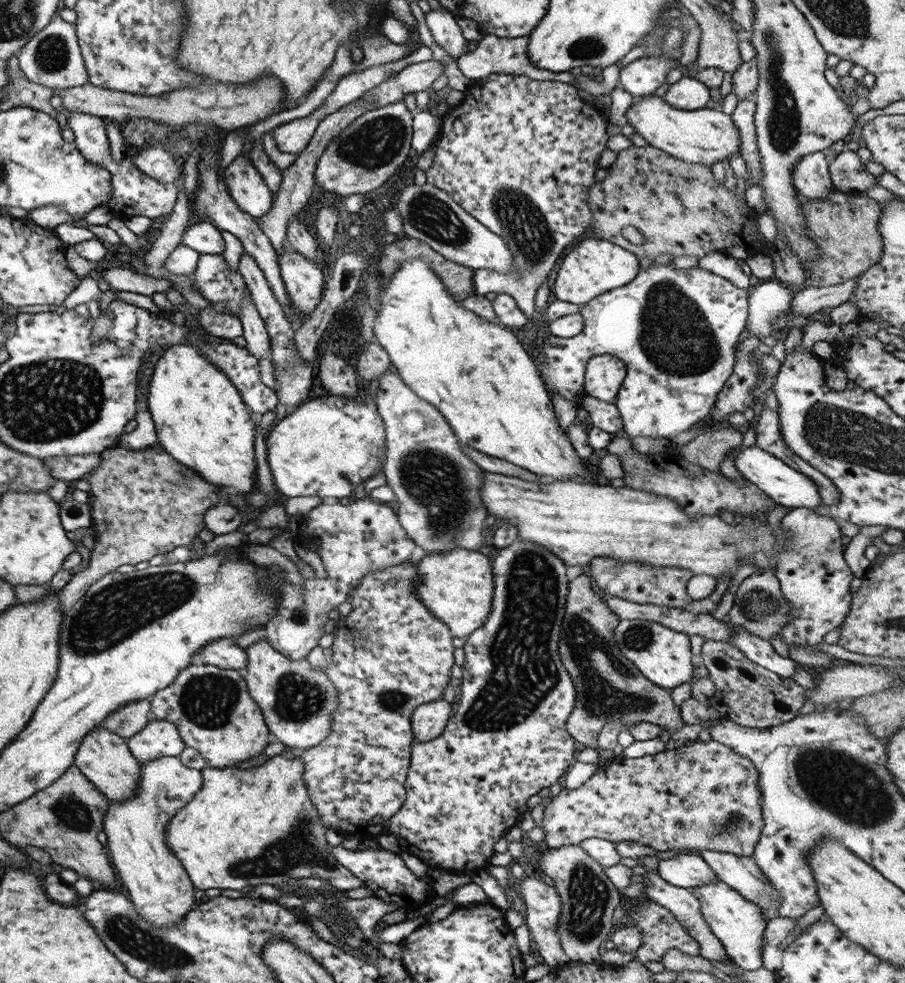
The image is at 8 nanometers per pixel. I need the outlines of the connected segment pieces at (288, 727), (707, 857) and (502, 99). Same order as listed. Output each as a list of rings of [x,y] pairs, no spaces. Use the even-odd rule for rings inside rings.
[[[263,639],[257,641],[257,644],[251,644],[245,649],[247,655],[247,665],[242,671],[244,681],[246,682],[249,696],[255,701],[255,704],[261,709],[261,716],[264,724],[273,736],[279,739],[285,746],[300,748],[301,750],[319,744],[327,735],[329,735],[329,725],[331,725],[331,714],[338,705],[338,692],[332,685],[332,682],[326,677],[324,669],[314,671],[309,668],[307,658],[301,660],[289,660],[281,656],[277,650],[269,648],[269,641]]]
[[[709,849],[699,851],[699,856],[718,880],[736,890],[745,900],[756,904],[767,921],[778,916],[780,896],[761,876],[750,856],[742,857]]]
[[[497,73],[487,75],[485,82],[474,82],[463,90],[463,100],[457,107],[447,108],[444,118],[440,119],[439,137],[434,149],[432,164],[424,173],[426,184],[433,185],[448,193],[448,195],[465,211],[469,213],[477,222],[486,226],[495,236],[499,236],[505,242],[509,255],[512,256],[513,275],[506,272],[495,272],[494,270],[479,269],[472,276],[474,294],[485,295],[487,292],[508,294],[518,306],[518,309],[529,321],[535,315],[533,297],[539,285],[545,280],[545,276],[553,270],[557,258],[561,256],[562,250],[571,244],[579,235],[589,228],[591,224],[591,213],[586,203],[587,191],[595,184],[594,174],[598,167],[599,155],[605,148],[610,138],[606,133],[607,120],[605,116],[596,109],[593,102],[587,102],[577,97],[577,88],[571,84],[559,81],[538,81],[523,75]]]

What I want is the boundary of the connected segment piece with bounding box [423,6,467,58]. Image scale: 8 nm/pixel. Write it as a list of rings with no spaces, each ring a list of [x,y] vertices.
[[[440,6],[437,10],[425,12],[423,15],[426,26],[433,40],[447,54],[453,58],[459,58],[460,52],[467,41],[463,39],[459,26],[455,23],[456,16]]]

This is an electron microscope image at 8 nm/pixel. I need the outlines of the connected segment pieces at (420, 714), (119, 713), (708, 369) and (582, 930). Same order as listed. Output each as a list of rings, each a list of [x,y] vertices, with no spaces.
[[[439,700],[417,705],[410,718],[410,728],[413,738],[419,742],[427,742],[441,736],[447,720],[453,712],[454,705]]]
[[[147,698],[122,704],[116,711],[109,713],[102,727],[125,740],[135,736],[150,721],[149,701]]]
[[[643,262],[643,267],[645,267],[645,269],[640,269],[639,267],[638,273],[629,284],[614,288],[609,292],[604,292],[602,295],[596,296],[594,300],[589,300],[587,304],[582,305],[579,313],[581,313],[583,317],[584,327],[577,336],[561,339],[558,336],[544,334],[541,352],[539,352],[539,355],[533,358],[533,360],[535,360],[536,367],[542,376],[541,380],[543,386],[545,386],[545,390],[548,390],[549,398],[551,393],[557,393],[568,401],[576,402],[577,406],[579,406],[581,399],[586,395],[583,387],[583,380],[587,359],[600,354],[616,356],[624,362],[624,367],[626,368],[625,378],[622,380],[620,388],[615,396],[615,405],[616,409],[619,411],[622,430],[625,432],[625,436],[631,440],[636,436],[648,436],[649,438],[667,439],[670,442],[680,441],[680,435],[682,435],[685,430],[690,428],[693,424],[706,420],[717,394],[719,394],[721,388],[724,388],[725,381],[731,374],[736,343],[745,332],[744,328],[748,315],[748,306],[746,303],[747,290],[745,288],[737,288],[727,279],[715,276],[715,274],[711,274],[711,272],[707,272],[707,270],[703,270],[698,266],[689,269],[677,269],[671,263],[667,265],[652,265],[652,262]]]
[[[578,845],[548,848],[536,862],[537,867],[553,880],[560,898],[560,913],[556,933],[562,951],[570,960],[592,962],[598,960],[599,944],[609,939],[614,929],[611,914],[618,905],[624,905],[620,890],[608,879],[599,865]]]

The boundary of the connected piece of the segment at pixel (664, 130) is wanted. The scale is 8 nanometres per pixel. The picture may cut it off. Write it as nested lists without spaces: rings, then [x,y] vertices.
[[[653,94],[634,98],[625,112],[627,125],[635,129],[647,145],[691,164],[702,164],[711,168],[718,160],[727,159],[731,154],[740,156],[741,139],[733,126],[731,116],[709,109],[677,110],[671,108],[661,97]]]

